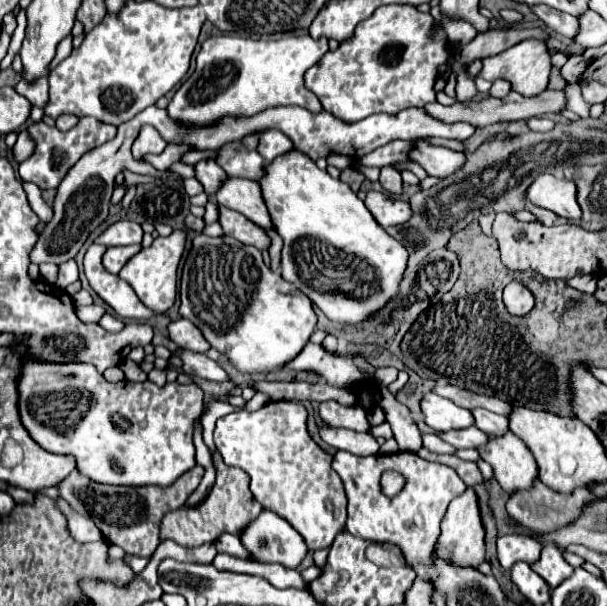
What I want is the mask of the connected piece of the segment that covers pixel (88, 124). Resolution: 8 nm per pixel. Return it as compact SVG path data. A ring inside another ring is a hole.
M81 117L79 123L73 129L65 131L65 133L61 133L57 127L47 127L43 121L41 123L33 123L29 127L29 133L33 137L33 141L37 143L37 147L35 147L35 153L27 161L23 161L19 165L19 177L23 181L31 181L31 183L39 185L41 189L57 189L59 183L63 181L63 177L67 175L67 171L87 151L111 141L117 135L117 127L107 125L107 123L103 123L99 119L93 119L93 117Z

